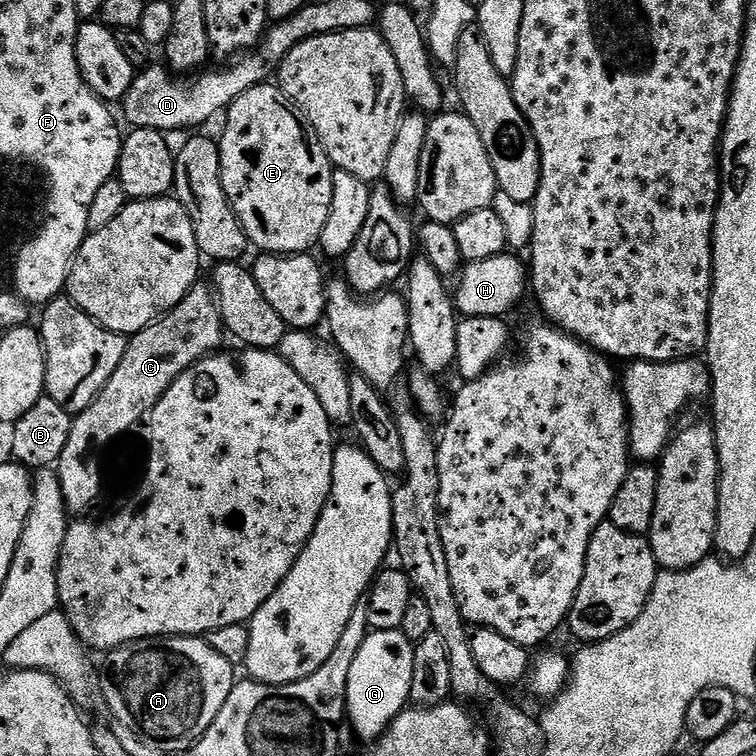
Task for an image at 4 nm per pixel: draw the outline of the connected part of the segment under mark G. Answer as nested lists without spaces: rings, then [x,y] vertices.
[[[398,628],[369,631],[362,642],[362,650],[358,650],[358,658],[354,658],[354,666],[350,666],[348,679],[348,698],[346,716],[350,728],[357,732],[364,742],[375,742],[387,732],[393,720],[409,707],[412,695],[410,682],[414,678],[415,643]]]

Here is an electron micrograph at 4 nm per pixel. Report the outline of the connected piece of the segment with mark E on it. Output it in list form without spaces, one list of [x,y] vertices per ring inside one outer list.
[[[272,82],[246,90],[246,94],[228,105],[227,116],[224,133],[218,136],[220,177],[224,193],[228,195],[228,201],[244,227],[244,233],[264,254],[311,253],[320,243],[326,218],[330,218],[334,171],[334,165],[318,134],[312,129],[312,123],[304,117],[302,109],[292,103],[290,97]]]

